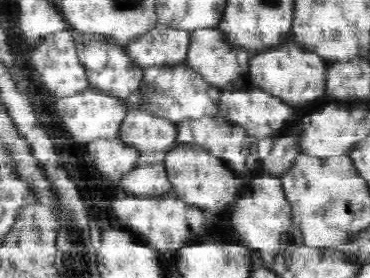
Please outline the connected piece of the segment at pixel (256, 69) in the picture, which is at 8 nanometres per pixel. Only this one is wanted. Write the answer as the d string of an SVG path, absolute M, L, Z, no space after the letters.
M293 41L281 43L275 49L267 49L250 56L250 79L255 87L267 89L273 97L289 105L313 101L326 93L327 63L318 53L299 49Z

